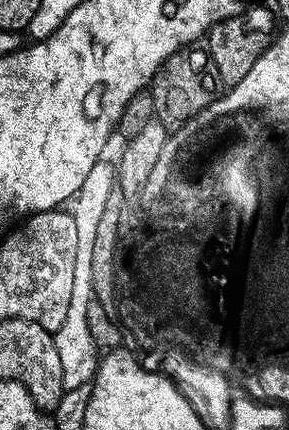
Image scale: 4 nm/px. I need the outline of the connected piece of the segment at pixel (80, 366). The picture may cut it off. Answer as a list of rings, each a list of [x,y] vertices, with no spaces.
[[[100,160],[93,164],[89,176],[85,176],[85,184],[81,184],[79,193],[73,199],[73,213],[77,220],[77,251],[73,268],[73,296],[69,310],[65,316],[65,324],[54,331],[55,347],[61,358],[61,380],[64,391],[79,390],[94,379],[95,369],[99,367],[101,351],[93,344],[93,335],[89,332],[89,319],[86,317],[89,304],[94,299],[92,288],[93,248],[98,242],[97,228],[101,212],[104,211],[105,200],[109,190],[117,184],[117,166],[114,161]]]

